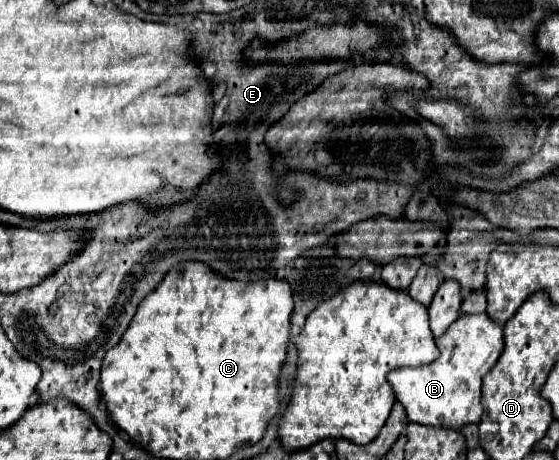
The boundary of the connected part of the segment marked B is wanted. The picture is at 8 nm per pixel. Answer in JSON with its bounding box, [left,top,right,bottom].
[388,313,504,429]

